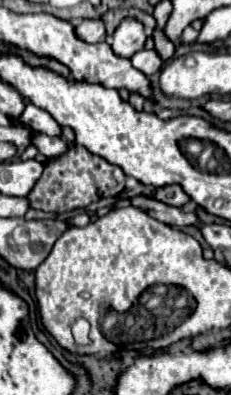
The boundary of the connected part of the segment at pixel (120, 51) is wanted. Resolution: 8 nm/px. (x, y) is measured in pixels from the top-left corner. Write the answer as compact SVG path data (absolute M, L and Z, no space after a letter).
M124 18L120 26L116 28L116 32L112 34L110 44L112 44L114 54L132 58L132 54L140 52L146 44L146 32L144 32L142 22L138 22L136 18Z

